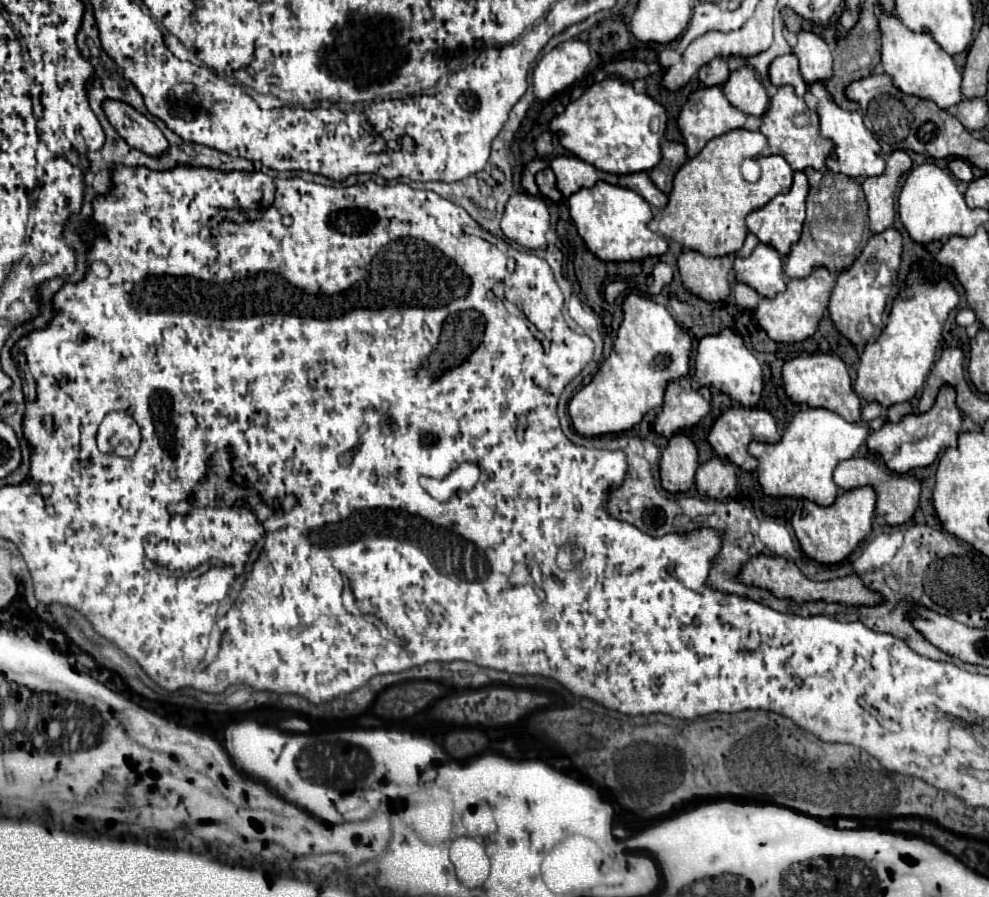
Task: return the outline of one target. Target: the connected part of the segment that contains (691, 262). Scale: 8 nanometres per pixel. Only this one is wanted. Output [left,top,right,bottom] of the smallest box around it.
[678,234,756,302]

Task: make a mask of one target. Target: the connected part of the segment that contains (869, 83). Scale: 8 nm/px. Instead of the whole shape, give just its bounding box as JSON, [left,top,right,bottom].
[846,74,894,106]

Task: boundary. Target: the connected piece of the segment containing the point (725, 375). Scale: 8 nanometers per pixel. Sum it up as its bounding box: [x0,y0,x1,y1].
[696,328,762,408]

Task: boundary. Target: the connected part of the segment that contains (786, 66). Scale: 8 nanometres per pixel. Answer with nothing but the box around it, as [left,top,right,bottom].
[768,54,806,96]

